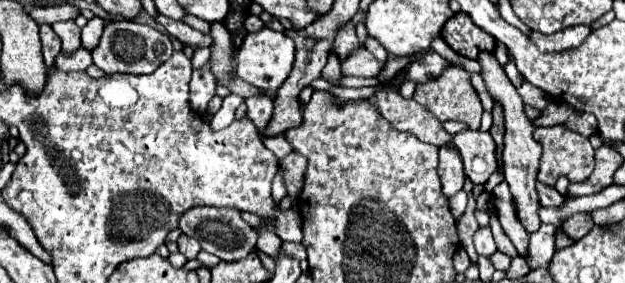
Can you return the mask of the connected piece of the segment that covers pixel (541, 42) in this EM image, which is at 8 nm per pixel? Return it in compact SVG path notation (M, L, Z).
M578 25L572 27L572 29L562 29L560 33L554 33L554 35L538 35L536 31L532 31L532 41L534 45L548 53L548 51L566 51L566 49L572 49L576 45L580 45L588 35L591 33L591 28L586 25Z

